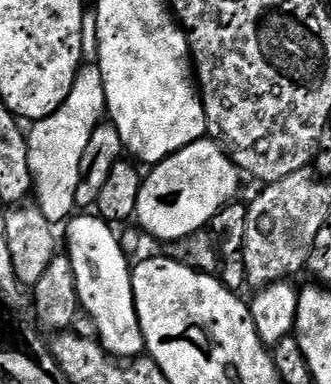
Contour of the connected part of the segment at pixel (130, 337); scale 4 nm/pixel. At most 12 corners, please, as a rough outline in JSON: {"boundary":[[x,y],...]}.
{"boundary":[[77,214],[64,230],[81,311],[118,361],[146,350],[133,267],[116,230]]}

